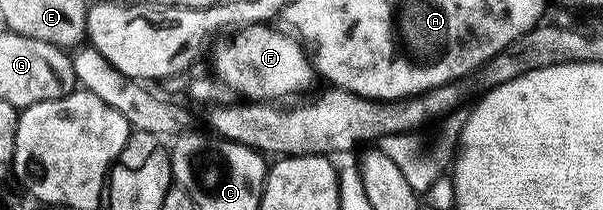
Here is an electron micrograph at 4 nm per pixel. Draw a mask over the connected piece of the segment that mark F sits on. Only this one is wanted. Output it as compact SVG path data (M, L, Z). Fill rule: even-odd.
M253 23L238 28L232 34L235 36L220 49L214 74L228 92L235 94L236 91L247 101L279 101L275 99L295 95L310 85L313 63L308 52L307 55L303 52L304 44L294 34L286 35L271 26L275 25Z

